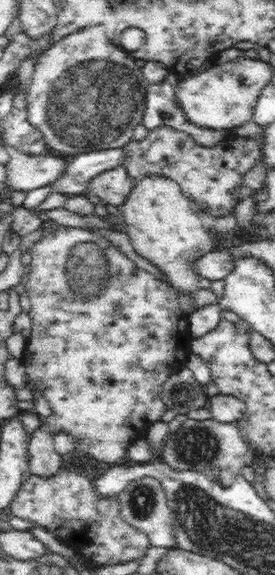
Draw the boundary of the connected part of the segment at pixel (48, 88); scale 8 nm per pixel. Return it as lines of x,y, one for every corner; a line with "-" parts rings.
103,25
87,26
77,33
67,34
38,58
26,94
28,119
44,134
48,148
54,154
70,158
81,153
114,149
131,141
133,126
141,125
142,119
137,120
133,114
144,114
141,106
145,106
146,101
141,98
146,96
148,83
135,58
129,51
113,44

